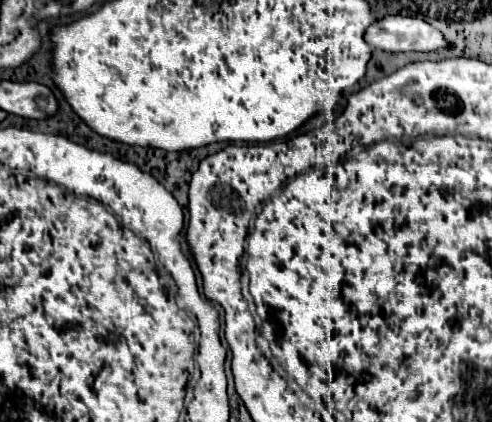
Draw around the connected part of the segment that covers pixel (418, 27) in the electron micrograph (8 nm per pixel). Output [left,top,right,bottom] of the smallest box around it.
[364,16,446,52]

